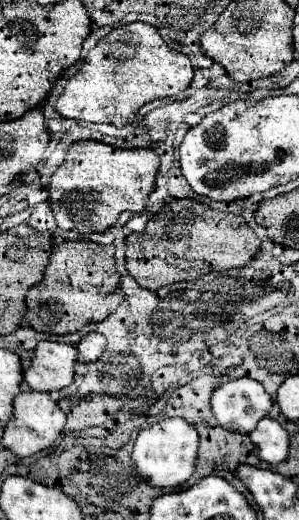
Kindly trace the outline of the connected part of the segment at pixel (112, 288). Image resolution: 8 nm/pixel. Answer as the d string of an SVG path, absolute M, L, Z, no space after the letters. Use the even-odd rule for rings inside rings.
M58 239L50 255L44 279L34 285L26 295L26 319L36 331L46 331L54 335L76 333L88 323L104 321L122 301L122 291L118 291L120 273L116 271L114 247L104 249L90 239L64 241Z

